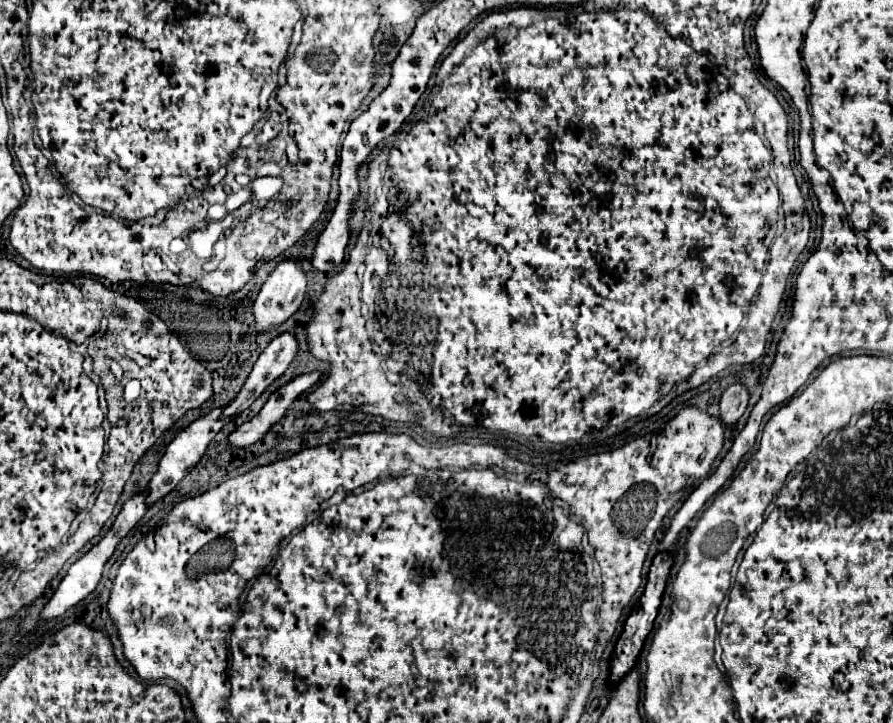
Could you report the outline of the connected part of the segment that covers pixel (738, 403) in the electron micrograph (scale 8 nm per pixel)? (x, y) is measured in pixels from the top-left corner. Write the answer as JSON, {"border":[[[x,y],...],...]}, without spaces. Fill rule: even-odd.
{"border":[[[737,382],[737,384],[731,384],[723,396],[721,396],[721,402],[719,402],[719,418],[725,422],[725,424],[735,424],[745,408],[747,408],[747,402],[749,402],[749,390],[745,384]]]}

